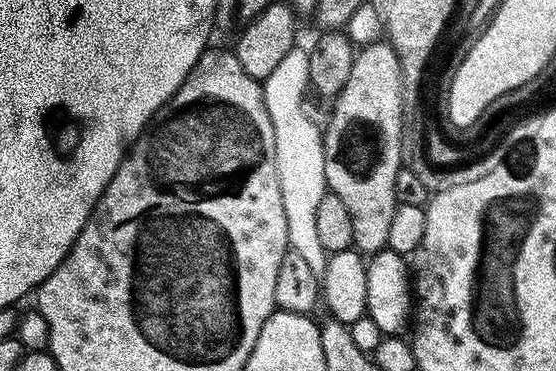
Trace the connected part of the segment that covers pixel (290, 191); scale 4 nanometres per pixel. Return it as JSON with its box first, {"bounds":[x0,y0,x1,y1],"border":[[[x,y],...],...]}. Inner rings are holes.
{"bounds":[262,46,328,274],"border":[[[296,46],[284,59],[280,66],[268,74],[262,84],[262,93],[270,121],[274,127],[274,168],[278,171],[278,185],[282,191],[282,205],[288,226],[289,247],[294,248],[297,259],[303,260],[317,274],[326,271],[328,253],[321,248],[320,237],[317,234],[317,212],[320,202],[328,189],[324,174],[324,150],[321,127],[310,121],[308,113],[302,109],[302,99],[310,88],[308,78],[309,51],[302,46]]]}

